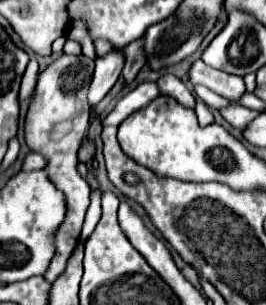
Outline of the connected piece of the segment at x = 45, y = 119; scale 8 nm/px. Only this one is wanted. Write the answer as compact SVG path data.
M63 54L61 58L53 60L39 74L37 92L35 92L29 112L27 112L27 122L25 122L27 146L33 152L47 156L49 164L47 164L45 172L49 174L49 180L53 180L57 190L65 194L65 202L67 202L67 210L69 210L67 218L55 238L57 254L51 260L49 270L45 272L45 278L49 282L53 282L53 280L57 280L57 276L61 276L69 256L77 248L83 220L85 220L85 212L89 208L89 184L77 172L77 150L79 150L81 138L83 138L87 122L89 122L91 108L87 104L87 86L91 82L91 76L93 76L93 60L91 58L87 58L85 54L79 54L79 56L65 56Z

